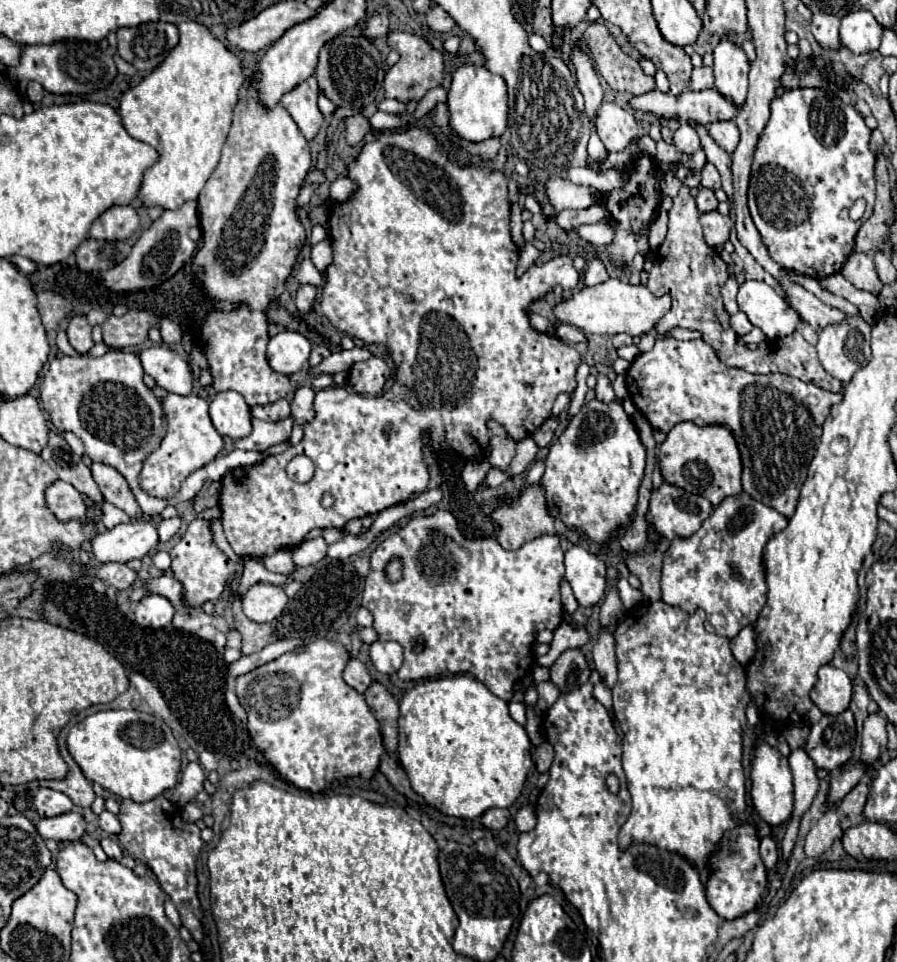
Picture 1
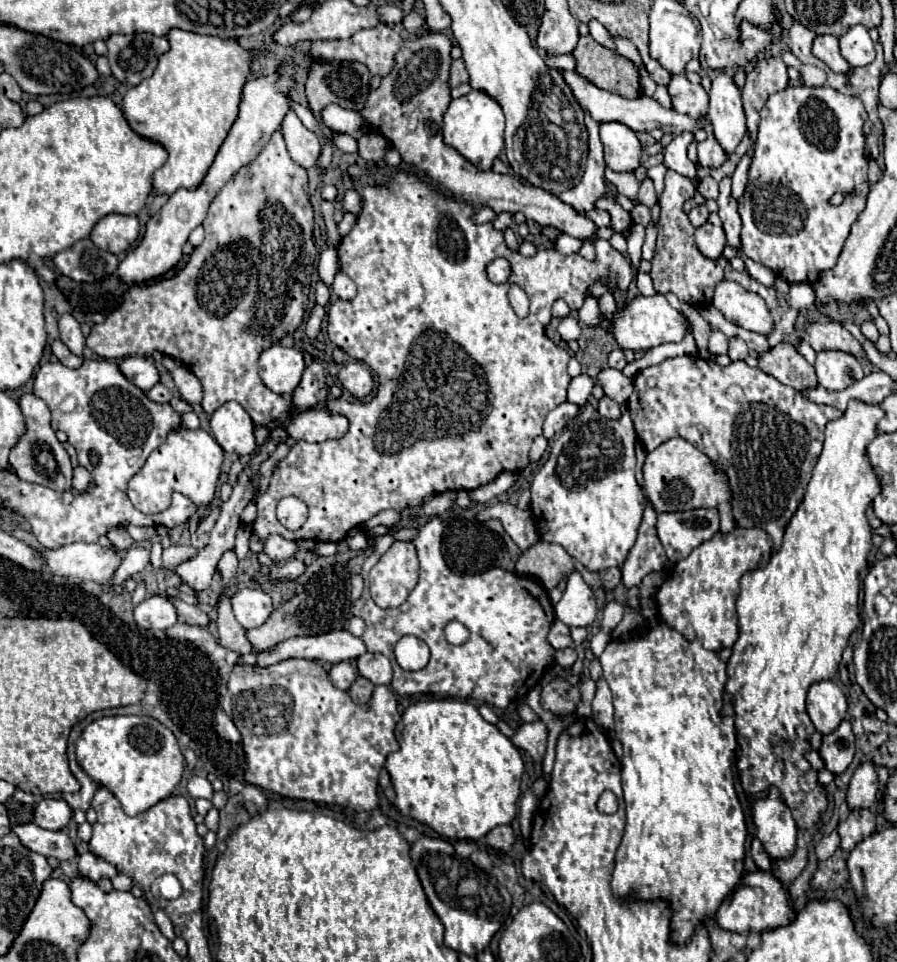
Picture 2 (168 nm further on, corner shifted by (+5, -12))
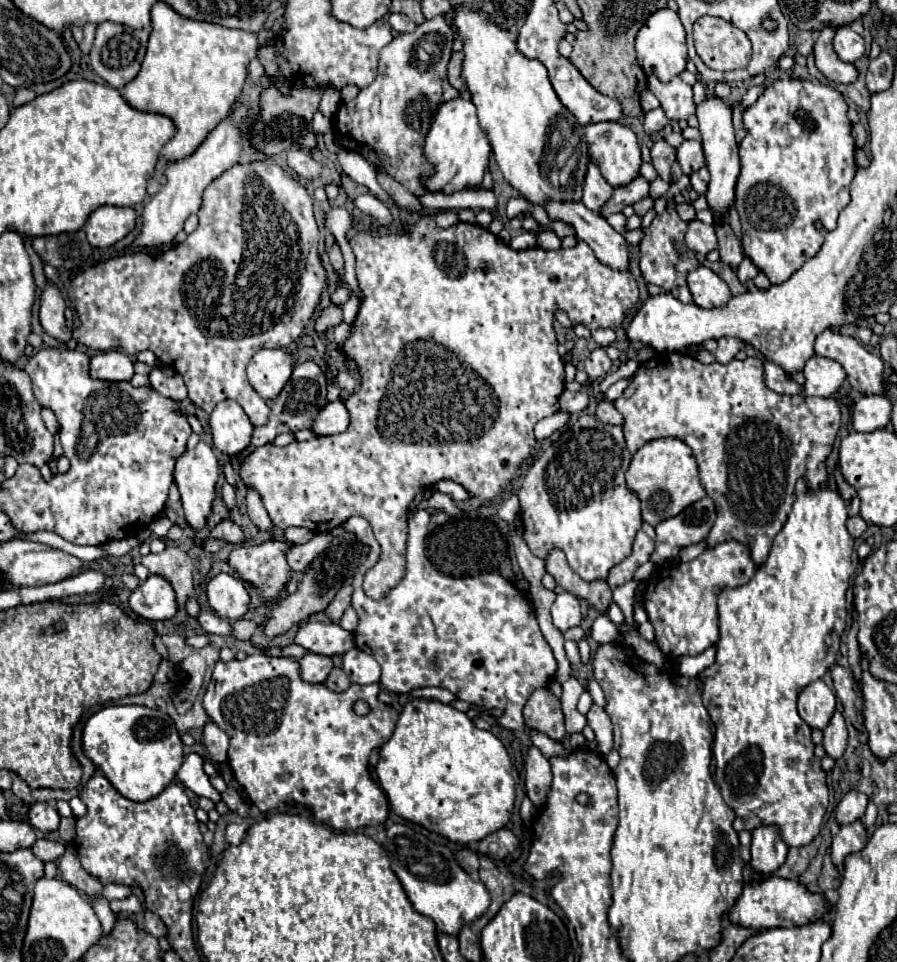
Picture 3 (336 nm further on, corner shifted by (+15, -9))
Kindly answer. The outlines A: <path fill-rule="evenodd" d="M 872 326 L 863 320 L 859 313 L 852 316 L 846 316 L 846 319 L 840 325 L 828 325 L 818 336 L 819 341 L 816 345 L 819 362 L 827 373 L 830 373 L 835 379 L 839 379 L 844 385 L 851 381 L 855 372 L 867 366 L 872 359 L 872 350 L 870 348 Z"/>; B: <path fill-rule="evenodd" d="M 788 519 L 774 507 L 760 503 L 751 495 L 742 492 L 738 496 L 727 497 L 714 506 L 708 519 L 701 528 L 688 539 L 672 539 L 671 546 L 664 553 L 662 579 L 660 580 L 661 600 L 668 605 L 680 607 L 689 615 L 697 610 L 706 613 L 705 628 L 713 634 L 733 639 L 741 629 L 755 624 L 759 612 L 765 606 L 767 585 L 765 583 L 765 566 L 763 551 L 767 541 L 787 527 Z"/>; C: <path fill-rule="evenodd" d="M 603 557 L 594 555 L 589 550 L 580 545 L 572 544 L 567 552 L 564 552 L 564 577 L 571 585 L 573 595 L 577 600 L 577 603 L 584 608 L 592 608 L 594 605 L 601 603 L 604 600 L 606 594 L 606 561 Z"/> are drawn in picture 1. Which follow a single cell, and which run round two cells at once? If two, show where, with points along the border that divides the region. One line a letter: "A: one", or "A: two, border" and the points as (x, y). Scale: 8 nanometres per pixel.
A: one
B: one
C: one

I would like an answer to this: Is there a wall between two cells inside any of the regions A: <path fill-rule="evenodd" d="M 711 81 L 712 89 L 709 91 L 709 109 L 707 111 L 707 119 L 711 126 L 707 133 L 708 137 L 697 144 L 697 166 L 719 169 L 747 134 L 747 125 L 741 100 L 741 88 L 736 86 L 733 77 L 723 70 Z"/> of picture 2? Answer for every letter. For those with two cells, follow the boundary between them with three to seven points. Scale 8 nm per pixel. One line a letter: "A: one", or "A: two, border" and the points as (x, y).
A: two, border (710, 131), (720, 143), (729, 155)

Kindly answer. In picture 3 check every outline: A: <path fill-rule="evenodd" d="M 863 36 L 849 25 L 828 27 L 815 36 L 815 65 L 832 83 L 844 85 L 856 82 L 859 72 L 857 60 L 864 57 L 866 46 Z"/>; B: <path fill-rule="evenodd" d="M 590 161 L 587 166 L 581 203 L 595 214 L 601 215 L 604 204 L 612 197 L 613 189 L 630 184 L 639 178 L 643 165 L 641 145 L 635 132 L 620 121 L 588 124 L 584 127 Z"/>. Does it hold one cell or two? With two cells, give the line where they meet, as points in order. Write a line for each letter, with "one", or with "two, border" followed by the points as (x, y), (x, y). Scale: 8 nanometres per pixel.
A: two, border (837, 27), (832, 38), (833, 50), (844, 61), (854, 63)
B: two, border (590, 161), (599, 169), (603, 178), (613, 188)

